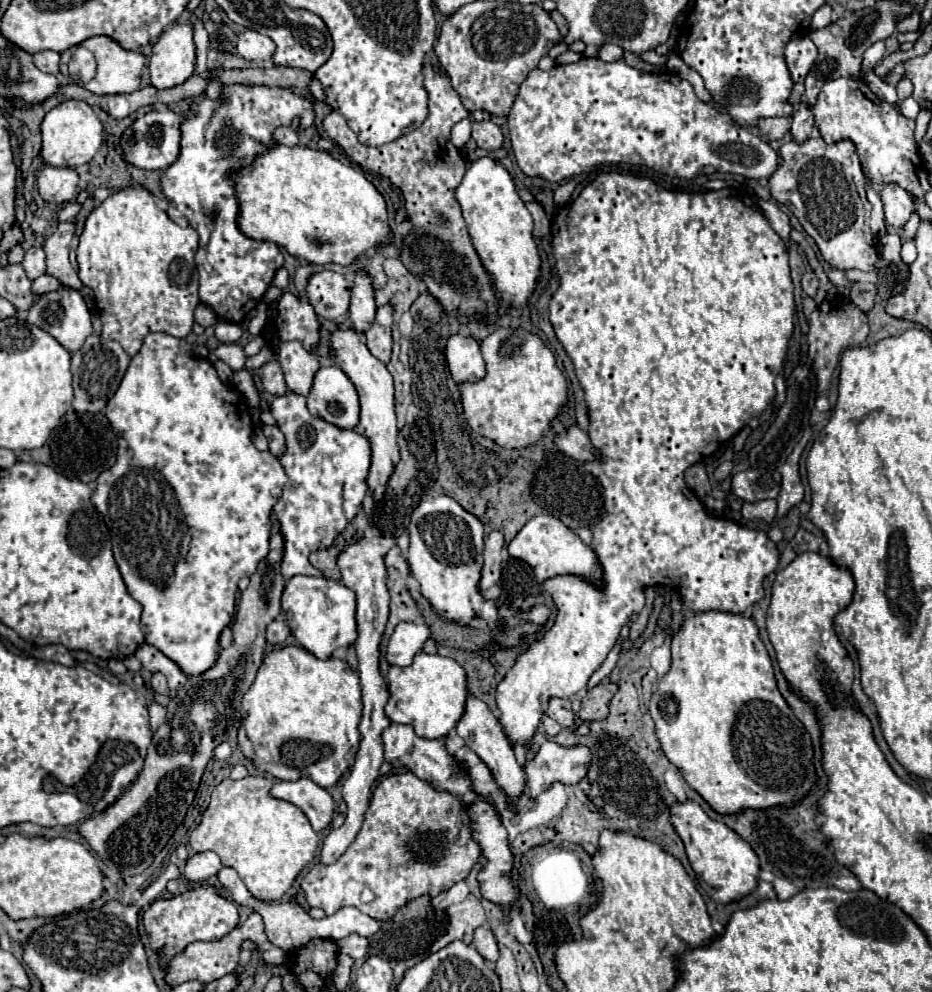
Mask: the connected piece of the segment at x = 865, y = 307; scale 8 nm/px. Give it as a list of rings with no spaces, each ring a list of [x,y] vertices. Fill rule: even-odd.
[[[853,283],[849,297],[857,305],[857,309],[867,313],[875,305],[875,295],[877,295],[877,287],[873,283]]]

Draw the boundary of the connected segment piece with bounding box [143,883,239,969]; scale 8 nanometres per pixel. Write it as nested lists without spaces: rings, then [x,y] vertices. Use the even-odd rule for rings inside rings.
[[[199,883],[197,887],[179,893],[171,899],[155,899],[149,905],[149,909],[143,913],[149,945],[157,951],[161,969],[167,969],[171,959],[177,953],[181,953],[189,943],[217,941],[225,937],[231,929],[237,927],[237,921],[239,921],[237,903],[223,897],[215,885],[207,885],[207,883]]]

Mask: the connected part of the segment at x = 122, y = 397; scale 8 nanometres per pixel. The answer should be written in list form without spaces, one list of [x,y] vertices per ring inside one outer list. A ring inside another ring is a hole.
[[[149,333],[143,339],[143,347],[137,355],[131,357],[129,369],[111,397],[107,401],[105,417],[111,423],[113,433],[117,435],[117,461],[113,467],[103,471],[97,477],[97,485],[91,497],[93,507],[103,515],[109,531],[111,531],[111,543],[115,561],[119,565],[119,571],[123,575],[123,581],[135,601],[143,605],[141,613],[141,631],[145,635],[145,643],[157,647],[165,657],[169,657],[173,663],[177,663],[185,675],[201,675],[209,671],[217,657],[219,657],[219,637],[221,631],[231,623],[235,615],[235,595],[237,595],[237,583],[241,577],[251,577],[259,565],[269,553],[269,537],[271,537],[271,509],[277,503],[281,489],[287,481],[287,473],[281,467],[279,459],[271,455],[269,451],[259,451],[251,441],[251,411],[245,403],[245,399],[239,395],[237,389],[231,389],[225,385],[215,367],[209,359],[195,357],[193,347],[185,339],[171,337],[167,333]]]

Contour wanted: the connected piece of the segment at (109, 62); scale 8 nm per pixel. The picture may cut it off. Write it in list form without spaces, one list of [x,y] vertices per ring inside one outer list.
[[[105,35],[91,37],[91,39],[83,41],[81,47],[87,47],[95,55],[95,61],[97,61],[97,75],[89,83],[83,83],[83,87],[87,91],[91,91],[95,95],[111,95],[111,93],[133,93],[139,89],[141,71],[147,63],[147,57],[143,53],[127,51],[117,41],[113,41],[111,37],[105,37]]]

